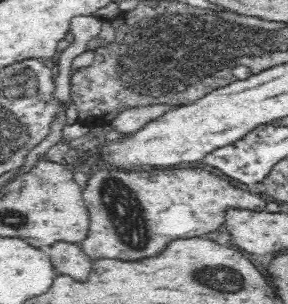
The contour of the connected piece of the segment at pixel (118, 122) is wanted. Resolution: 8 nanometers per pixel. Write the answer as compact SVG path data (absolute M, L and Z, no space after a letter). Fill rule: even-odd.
M165 104L156 105L139 105L122 110L116 114L113 120L109 121L110 128L127 134L136 131L140 126L143 126L147 121L158 117L161 113L172 109L173 106Z

